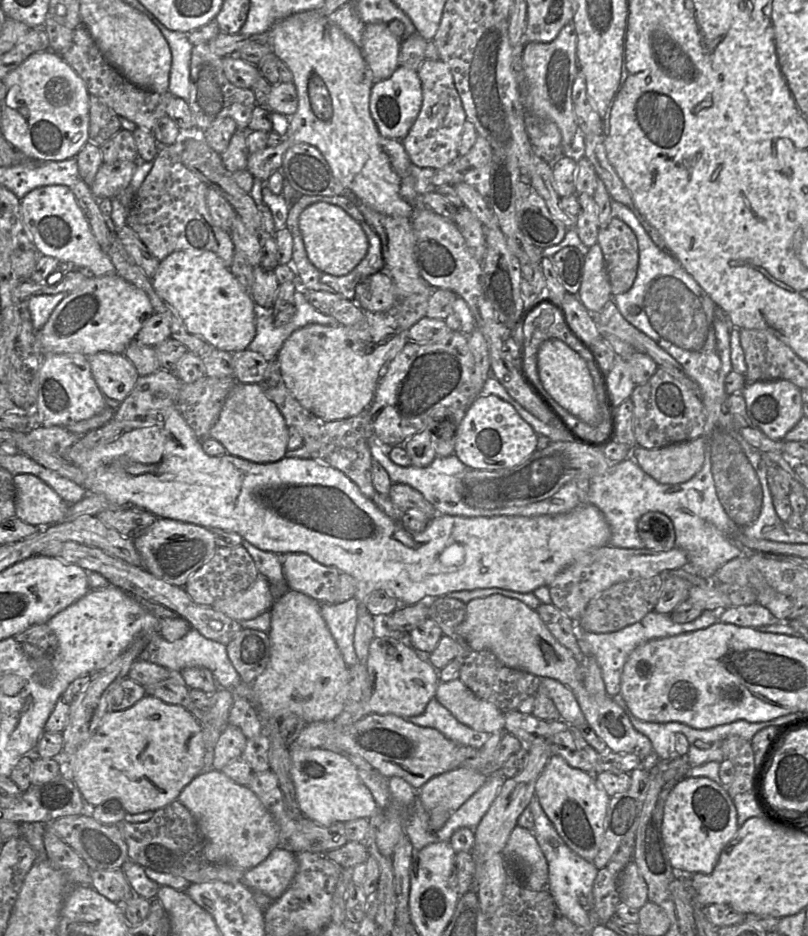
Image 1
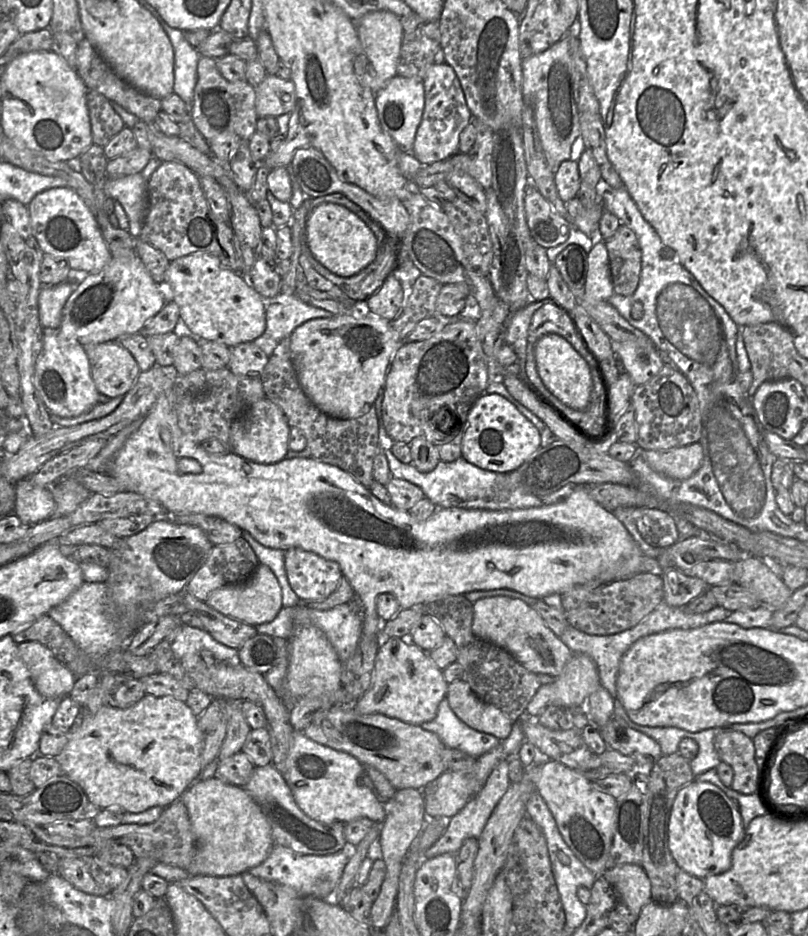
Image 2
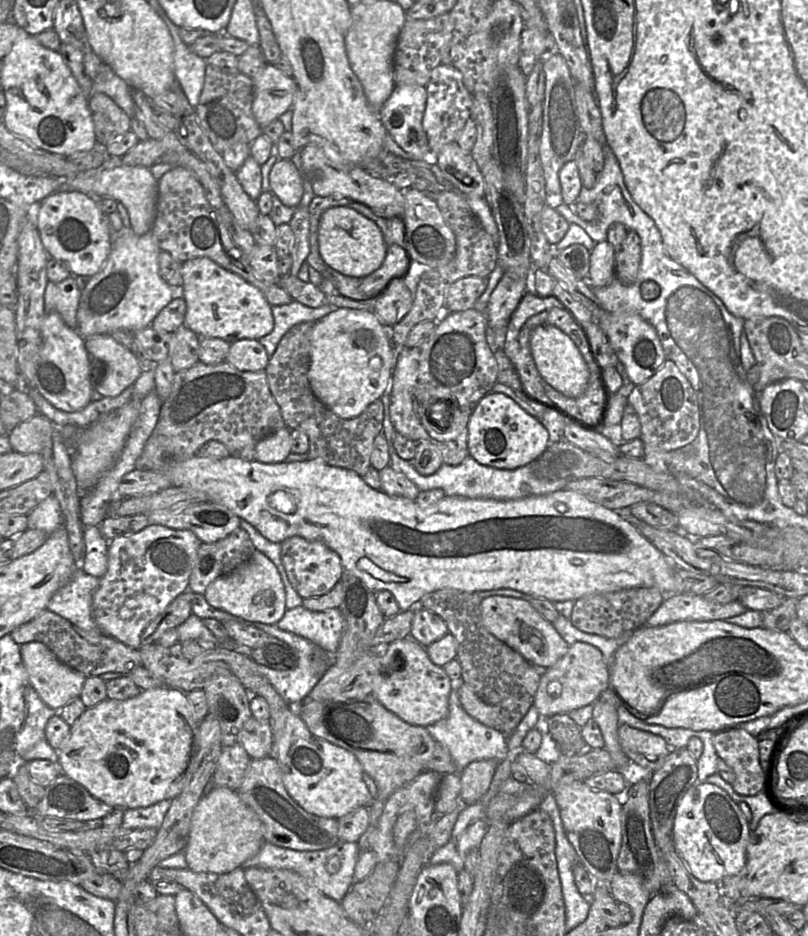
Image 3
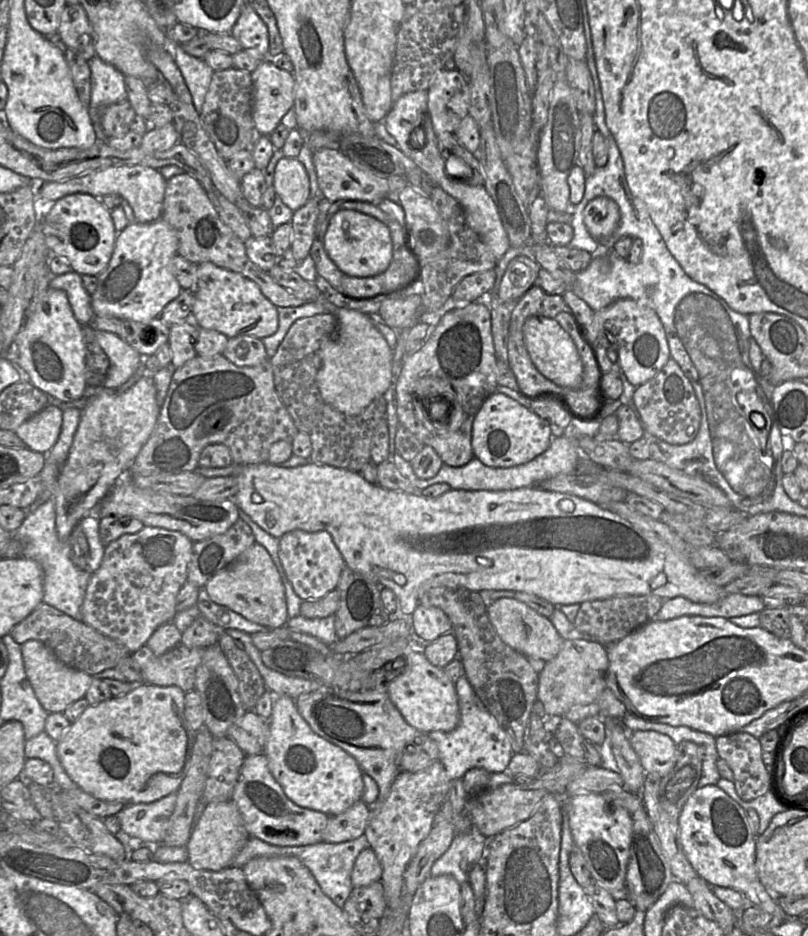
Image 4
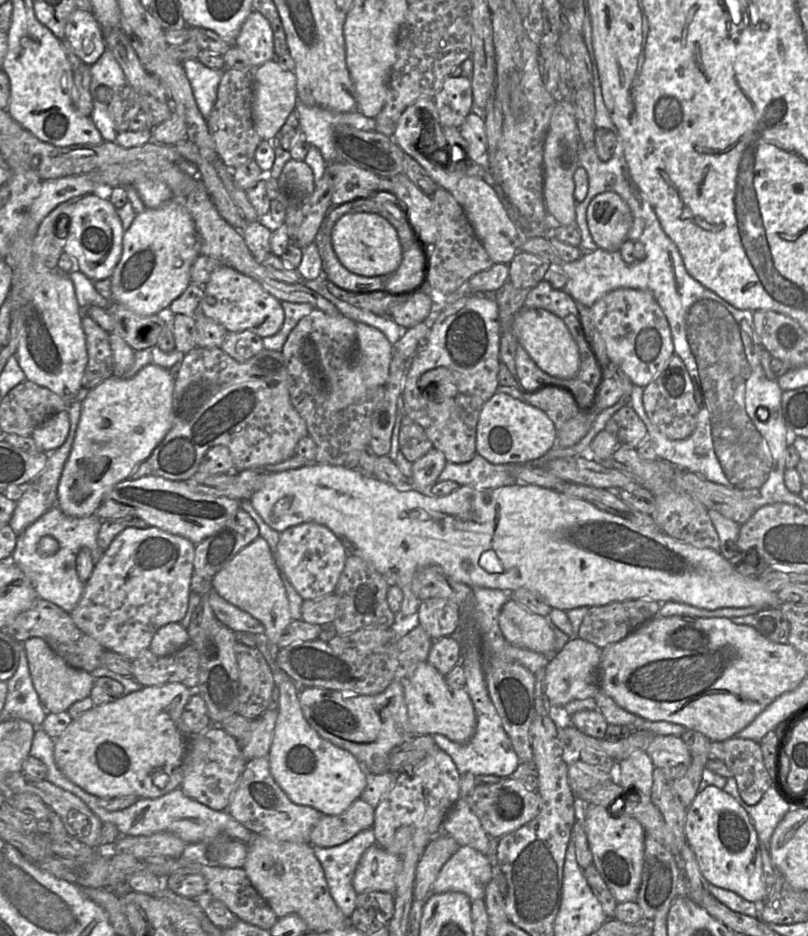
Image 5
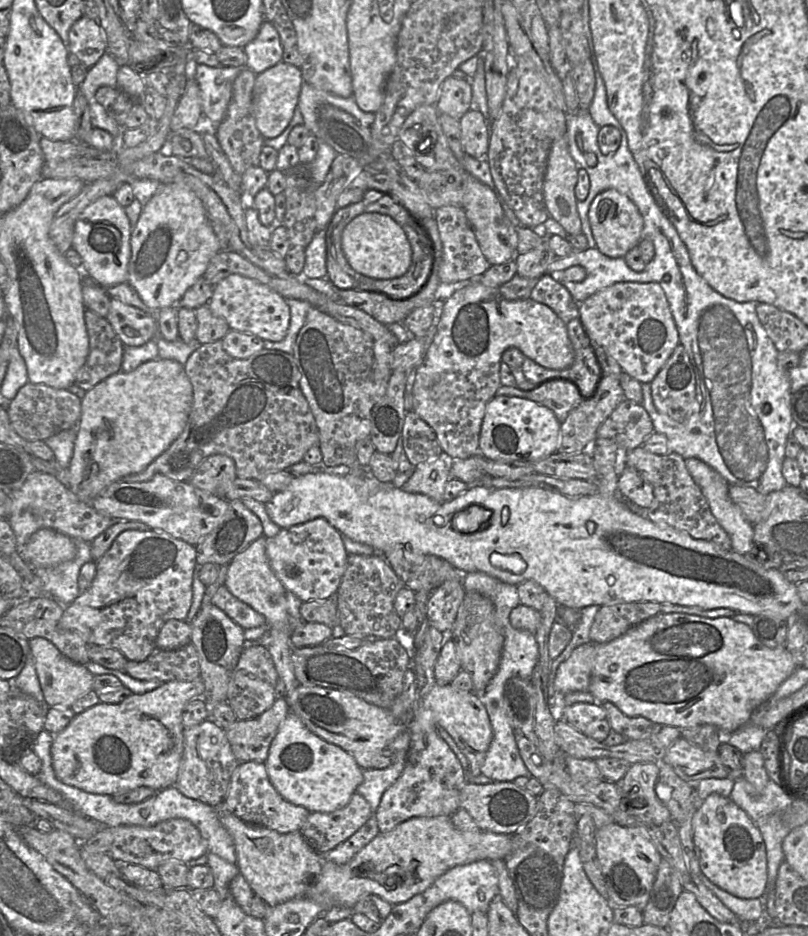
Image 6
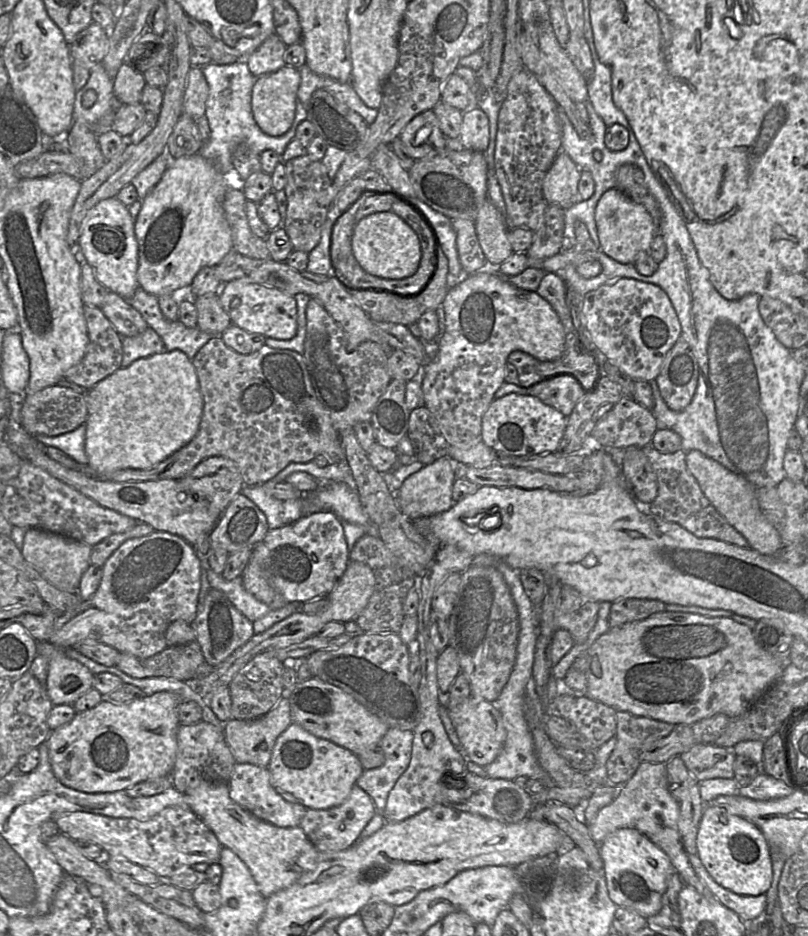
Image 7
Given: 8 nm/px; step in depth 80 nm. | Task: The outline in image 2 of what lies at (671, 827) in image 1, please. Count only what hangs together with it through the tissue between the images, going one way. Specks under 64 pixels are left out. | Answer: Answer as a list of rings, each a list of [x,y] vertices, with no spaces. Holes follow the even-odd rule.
[[[693,781],[676,795],[668,824],[668,845],[678,867],[699,879],[726,872],[732,852],[744,835],[741,814],[735,803],[716,785]]]

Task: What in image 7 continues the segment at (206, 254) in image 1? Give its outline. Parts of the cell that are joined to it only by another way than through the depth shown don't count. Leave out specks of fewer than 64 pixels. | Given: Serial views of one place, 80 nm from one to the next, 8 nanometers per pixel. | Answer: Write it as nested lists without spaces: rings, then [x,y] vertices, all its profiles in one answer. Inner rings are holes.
[[[235,279],[221,283],[218,297],[232,324],[249,333],[277,340],[290,340],[297,333],[297,303],[294,296],[273,287]]]

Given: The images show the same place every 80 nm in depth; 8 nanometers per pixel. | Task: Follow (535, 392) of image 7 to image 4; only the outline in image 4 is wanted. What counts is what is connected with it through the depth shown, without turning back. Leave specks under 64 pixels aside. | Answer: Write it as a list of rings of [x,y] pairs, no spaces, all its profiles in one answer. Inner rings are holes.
[[[543,391],[525,398],[530,402],[530,410],[549,423],[555,438],[561,437],[575,418],[563,394]]]

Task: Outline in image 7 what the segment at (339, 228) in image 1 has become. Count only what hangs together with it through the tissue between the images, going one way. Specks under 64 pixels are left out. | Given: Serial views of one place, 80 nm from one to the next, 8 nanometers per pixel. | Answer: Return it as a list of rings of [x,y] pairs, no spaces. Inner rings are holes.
[[[377,212],[358,221],[352,234],[352,252],[360,266],[369,274],[384,279],[403,279],[418,270],[421,243],[408,221],[394,212]]]

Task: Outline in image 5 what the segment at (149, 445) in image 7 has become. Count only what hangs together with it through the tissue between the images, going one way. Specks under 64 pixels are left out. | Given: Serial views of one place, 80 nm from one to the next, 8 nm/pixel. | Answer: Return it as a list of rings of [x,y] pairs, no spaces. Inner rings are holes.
[[[150,363],[131,378],[111,376],[90,390],[82,402],[74,442],[57,485],[56,506],[65,515],[76,518],[93,515],[114,486],[129,479],[137,465],[151,455],[173,425],[174,381],[168,369]]]

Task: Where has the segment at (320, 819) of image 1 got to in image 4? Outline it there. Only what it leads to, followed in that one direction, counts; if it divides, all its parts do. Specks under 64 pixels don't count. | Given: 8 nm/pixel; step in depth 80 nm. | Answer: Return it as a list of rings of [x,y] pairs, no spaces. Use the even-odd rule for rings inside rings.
[[[276,695],[270,721],[270,736],[264,749],[269,769],[286,796],[300,807],[336,816],[362,800],[365,792],[363,770],[341,747],[312,731],[300,715],[296,700]]]

